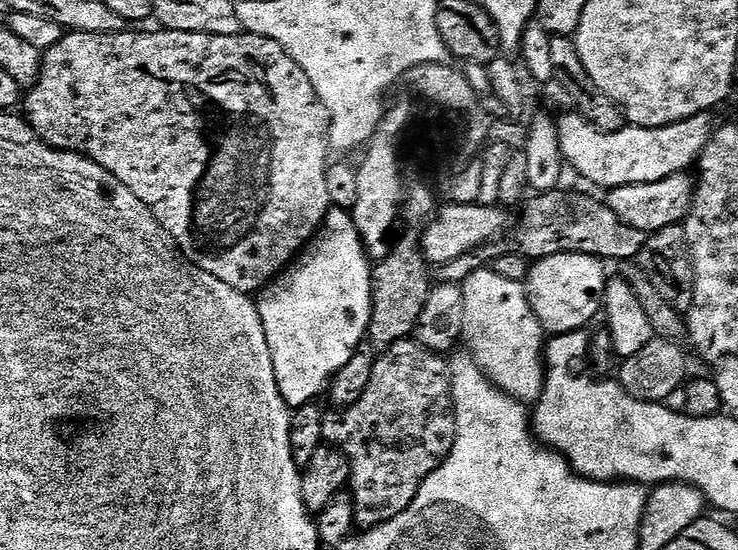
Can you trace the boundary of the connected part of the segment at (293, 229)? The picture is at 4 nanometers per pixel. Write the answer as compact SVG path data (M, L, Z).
M144 30L110 34L65 34L53 48L43 53L40 77L34 87L27 89L22 100L23 115L45 144L80 152L110 170L110 174L114 174L122 186L129 188L152 211L154 218L158 218L161 226L174 237L176 245L192 263L214 274L214 278L222 278L222 282L234 290L245 294L259 293L300 255L304 245L324 223L329 208L333 207L327 186L327 170L330 165L328 131L332 117L318 98L314 86L310 86L310 78L306 78L302 66L298 66L292 55L270 38L251 34L211 36L205 32L140 31Z

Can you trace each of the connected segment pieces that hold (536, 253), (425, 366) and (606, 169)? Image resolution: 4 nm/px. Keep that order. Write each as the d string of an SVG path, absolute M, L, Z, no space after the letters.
M557 190L533 195L519 209L521 210L520 221L517 224L515 221L511 225L506 236L507 251L522 254L529 262L550 258L554 254L571 252L595 256L597 260L605 262L611 262L611 260L632 262L639 257L649 233L621 224L614 210L610 210L603 199L595 200L594 197L583 196L580 192L564 191Z
M414 338L399 340L390 345L390 347L383 349L376 357L374 374L370 374L370 383L366 386L366 390L362 390L362 398L358 398L358 402L354 402L348 408L331 411L324 412L322 434L327 443L342 449L352 459L350 491L353 498L353 508L356 511L355 523L364 530L376 528L380 524L385 524L390 518L402 514L402 510L406 510L410 506L410 502L414 502L422 482L450 454L450 450L456 441L456 411L452 405L452 369L449 361L441 353L426 350L426 346L422 346Z
M568 110L564 117L559 117L560 145L567 167L572 168L584 180L597 184L601 190L617 188L618 186L634 186L638 182L662 182L662 178L670 178L679 172L688 172L699 161L702 150L714 131L713 117L706 112L699 112L697 116L686 118L670 126L657 128L637 128L625 126L616 132L607 132L596 128L586 117L575 110Z

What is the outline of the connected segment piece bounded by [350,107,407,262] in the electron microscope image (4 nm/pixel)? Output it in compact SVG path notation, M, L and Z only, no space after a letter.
M391 107L391 116L384 120L380 126L379 136L376 141L368 141L364 161L356 168L358 180L357 202L350 209L354 222L358 226L358 234L364 243L364 251L368 253L373 261L379 262L390 254L391 240L394 229L397 227L393 217L396 208L396 195L399 195L399 181L396 181L395 169L395 142L397 132L400 132L406 115L403 109Z

